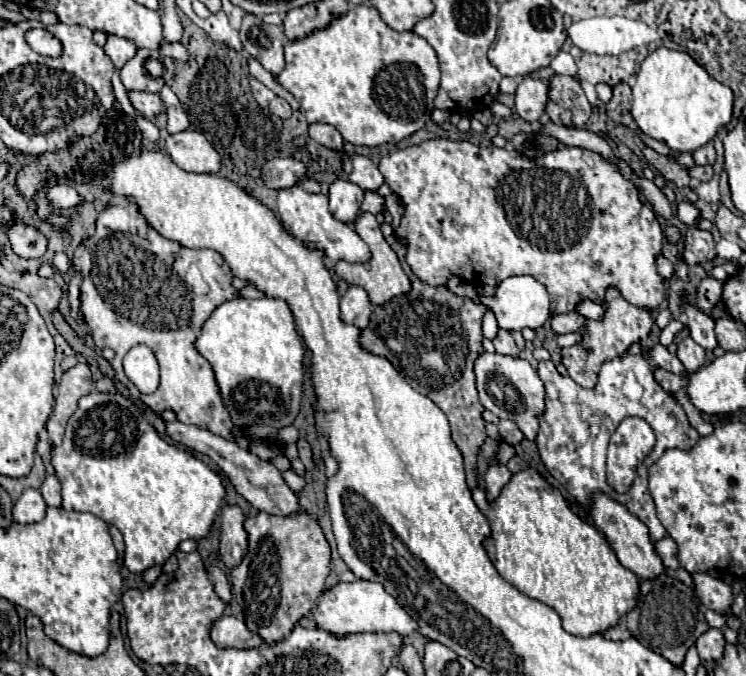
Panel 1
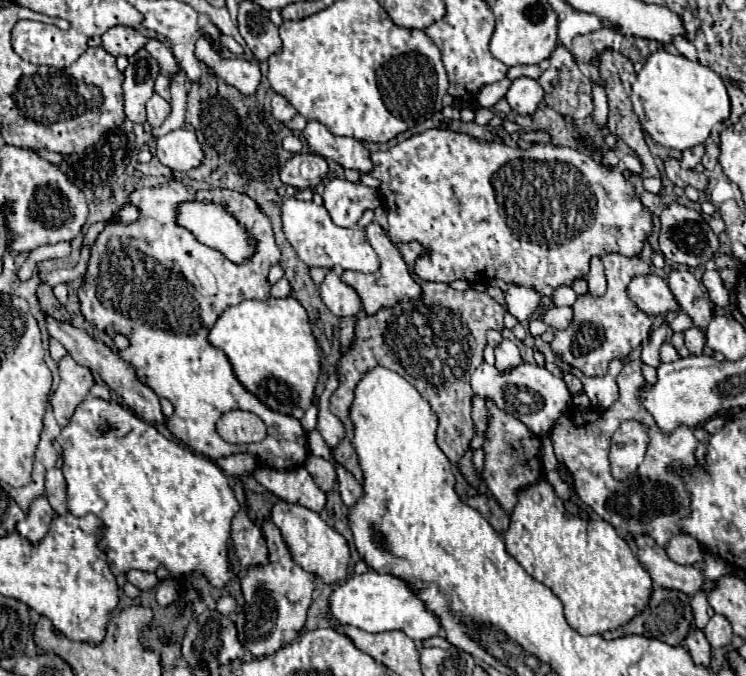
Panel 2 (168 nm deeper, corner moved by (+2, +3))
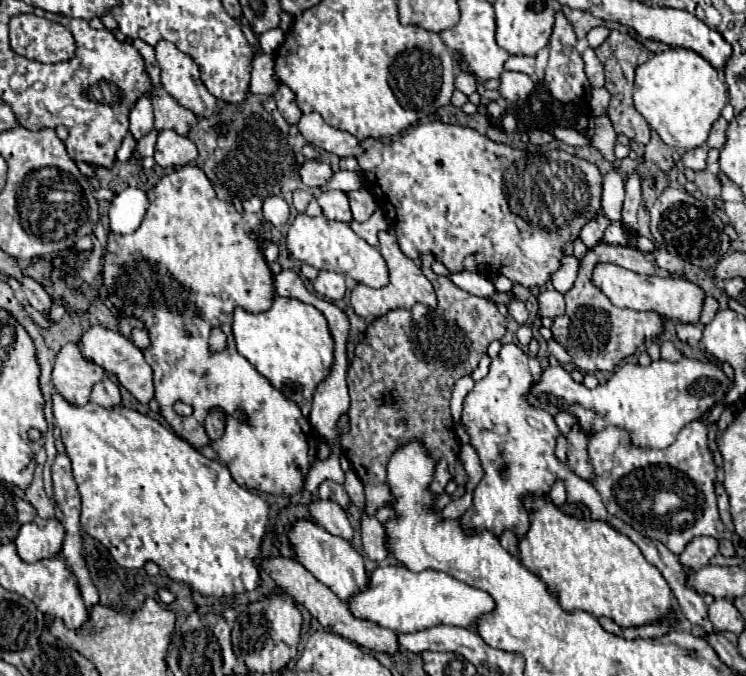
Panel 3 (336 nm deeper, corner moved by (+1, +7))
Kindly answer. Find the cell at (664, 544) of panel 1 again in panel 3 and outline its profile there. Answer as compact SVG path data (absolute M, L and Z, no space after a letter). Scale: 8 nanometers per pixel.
M694 537L686 549L678 555L686 569L700 569L718 553L718 541L714 537Z

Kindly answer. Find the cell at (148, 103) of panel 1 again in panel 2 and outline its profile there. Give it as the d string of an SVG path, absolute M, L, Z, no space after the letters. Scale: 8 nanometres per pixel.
M157 93L147 101L147 123L151 127L161 127L163 121L169 117L169 113L171 113L171 105Z

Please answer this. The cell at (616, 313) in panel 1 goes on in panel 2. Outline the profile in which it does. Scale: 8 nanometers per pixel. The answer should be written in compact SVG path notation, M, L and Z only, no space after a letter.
M621 253L603 255L607 291L601 297L593 297L591 293L579 295L573 305L573 321L567 329L553 331L555 339L551 341L551 349L561 357L567 365L577 367L583 375L601 377L607 373L607 365L613 359L625 361L633 349L641 345L641 341L650 335L651 319L635 305L631 305L625 287L633 277L645 275L645 269L651 269L641 257L625 257Z

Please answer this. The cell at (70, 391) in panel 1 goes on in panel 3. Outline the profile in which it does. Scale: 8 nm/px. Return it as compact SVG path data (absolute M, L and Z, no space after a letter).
M68 343L60 349L54 361L52 381L56 391L70 405L86 405L90 401L92 385L104 377L104 369L84 361L76 343Z

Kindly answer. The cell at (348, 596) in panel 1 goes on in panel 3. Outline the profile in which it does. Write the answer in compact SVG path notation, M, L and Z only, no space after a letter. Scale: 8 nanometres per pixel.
M384 565L374 569L370 573L368 587L352 595L346 603L350 605L354 617L394 629L396 633L416 633L434 625L472 627L482 613L494 609L494 601L488 593L466 585L448 573L434 569L414 573L398 565Z

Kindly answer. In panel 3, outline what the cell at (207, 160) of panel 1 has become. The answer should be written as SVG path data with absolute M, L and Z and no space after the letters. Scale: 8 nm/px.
M160 131L154 159L160 167L182 167L198 157L196 143L176 131Z

